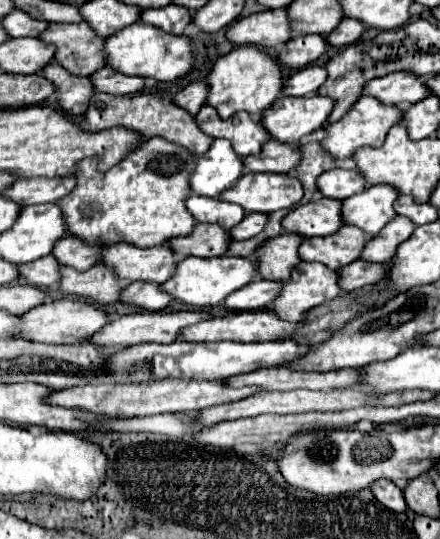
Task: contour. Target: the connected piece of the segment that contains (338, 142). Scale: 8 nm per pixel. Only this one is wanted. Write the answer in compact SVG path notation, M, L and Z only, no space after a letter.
M364 95L362 99L358 99L358 103L350 109L350 113L346 113L346 117L342 117L342 121L330 123L326 127L326 139L322 141L322 147L332 153L336 159L344 159L356 153L356 149L360 147L380 147L384 143L384 137L388 133L388 129L396 123L402 121L404 109L402 107L394 107L394 105L382 105L378 99Z

